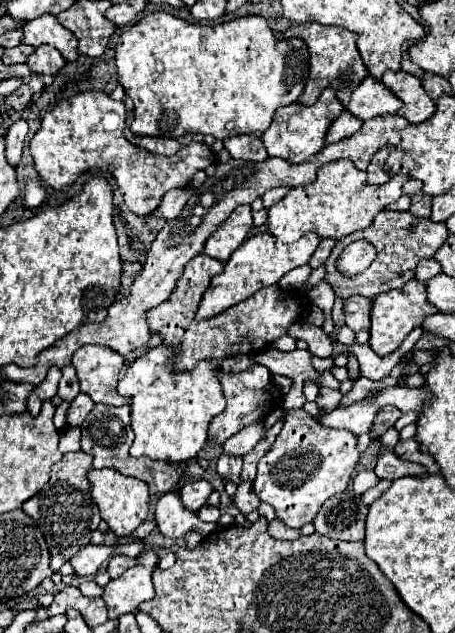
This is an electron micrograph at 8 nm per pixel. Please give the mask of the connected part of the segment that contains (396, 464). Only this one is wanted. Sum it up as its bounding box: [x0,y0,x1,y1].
[375,449,427,481]

